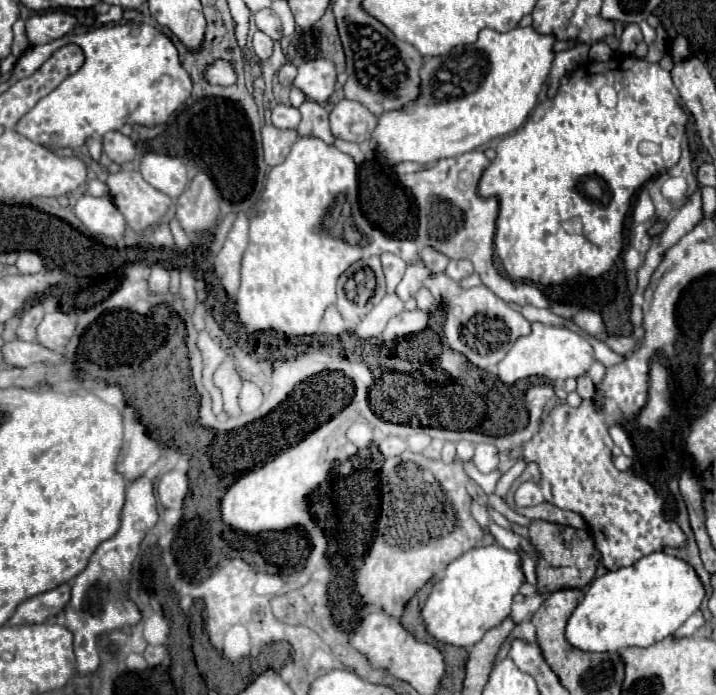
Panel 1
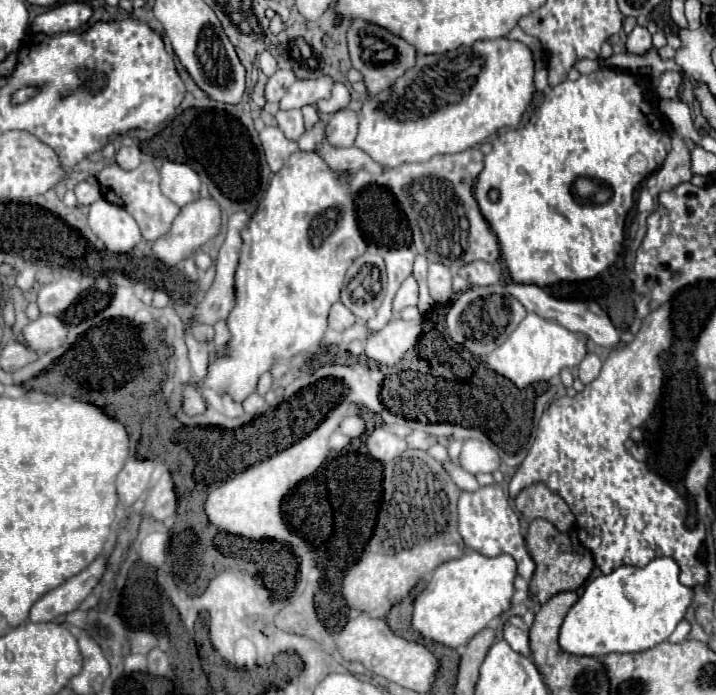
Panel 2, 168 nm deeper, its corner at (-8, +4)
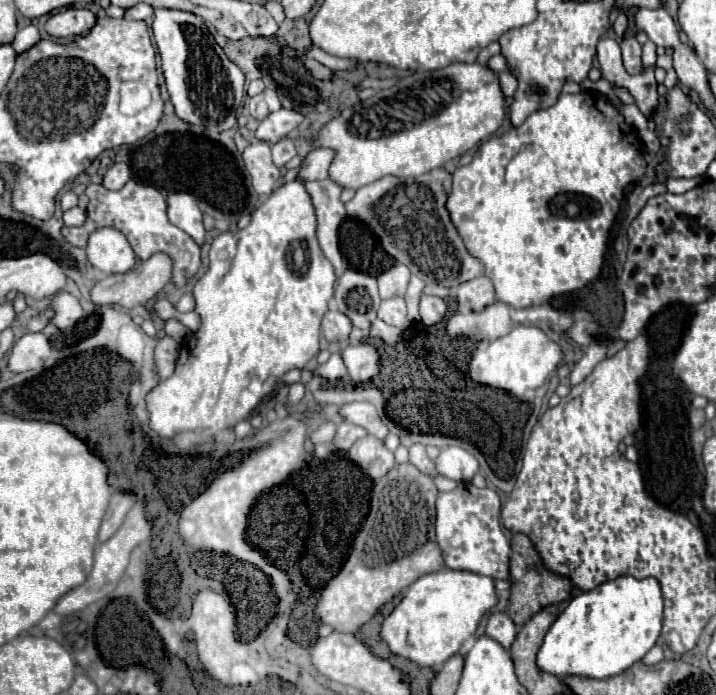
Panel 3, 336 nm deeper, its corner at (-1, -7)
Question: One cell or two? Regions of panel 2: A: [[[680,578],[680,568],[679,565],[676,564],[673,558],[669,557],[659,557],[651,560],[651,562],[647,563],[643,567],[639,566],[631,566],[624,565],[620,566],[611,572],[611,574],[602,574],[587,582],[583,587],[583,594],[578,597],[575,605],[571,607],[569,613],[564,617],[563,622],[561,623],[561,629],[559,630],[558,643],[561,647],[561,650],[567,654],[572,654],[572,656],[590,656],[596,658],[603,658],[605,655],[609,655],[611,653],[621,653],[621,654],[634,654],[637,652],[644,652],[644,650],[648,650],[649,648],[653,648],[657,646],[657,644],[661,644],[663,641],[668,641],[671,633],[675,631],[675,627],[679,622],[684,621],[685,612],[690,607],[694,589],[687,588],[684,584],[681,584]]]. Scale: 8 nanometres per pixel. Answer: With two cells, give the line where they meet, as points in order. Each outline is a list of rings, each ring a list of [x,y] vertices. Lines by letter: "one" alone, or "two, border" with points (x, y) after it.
A: one

